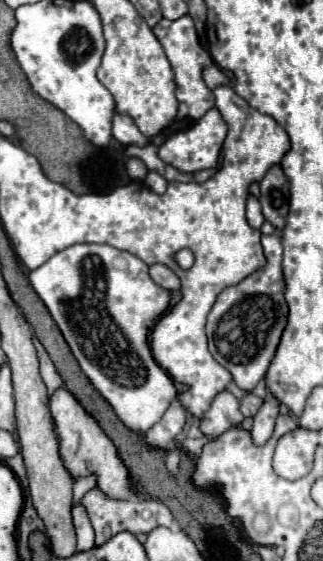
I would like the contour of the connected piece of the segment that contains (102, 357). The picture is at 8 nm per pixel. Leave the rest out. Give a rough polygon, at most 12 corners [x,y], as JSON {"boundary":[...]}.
{"boundary":[[111,245],[29,281],[129,429],[179,395],[149,331],[171,291]]}

